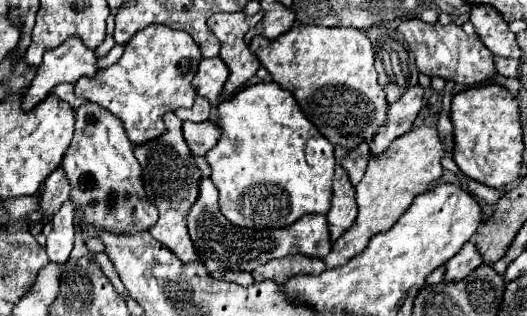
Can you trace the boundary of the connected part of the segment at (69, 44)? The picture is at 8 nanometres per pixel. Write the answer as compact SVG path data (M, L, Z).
M68 37L60 47L56 47L56 49L50 49L48 53L44 53L44 61L42 61L42 65L38 67L38 73L36 73L36 77L32 79L32 83L30 83L30 87L26 89L26 93L24 93L24 111L28 111L28 109L32 109L34 105L38 105L56 85L60 85L60 83L76 83L80 77L94 77L98 73L98 65L96 65L96 51L94 49L90 49L90 47L86 47L84 45L84 41L80 39L80 37Z

